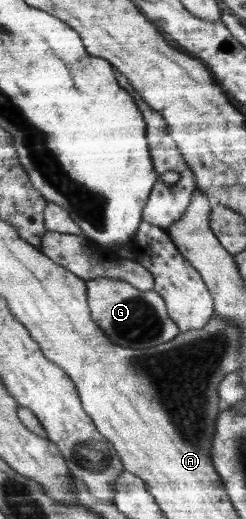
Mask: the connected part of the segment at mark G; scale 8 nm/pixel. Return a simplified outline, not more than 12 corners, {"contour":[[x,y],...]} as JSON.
{"contour":[[86,280],[91,317],[143,350],[180,332],[155,290]]}

